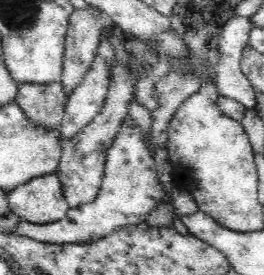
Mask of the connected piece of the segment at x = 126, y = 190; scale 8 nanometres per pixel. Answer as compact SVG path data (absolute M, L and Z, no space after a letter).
M128 115L108 149L105 175L97 197L88 204L70 209L66 216L48 224L34 224L22 219L17 233L50 244L94 242L116 228L146 220L146 216L165 201L165 188L158 179L154 157L142 141L142 129Z

